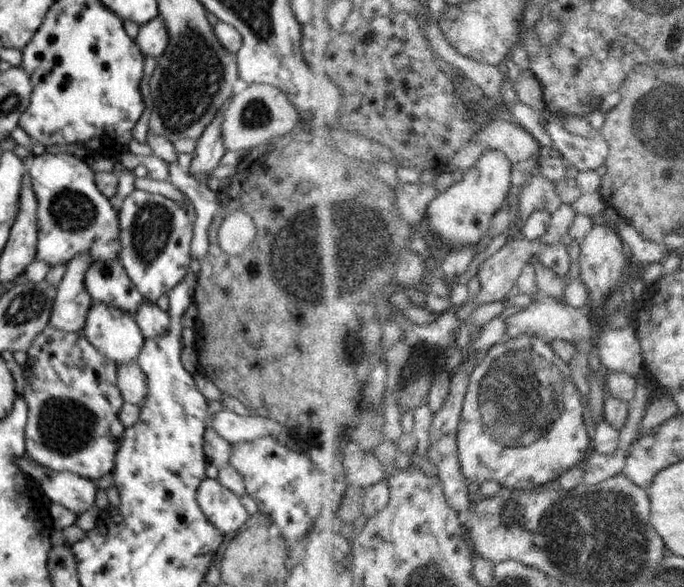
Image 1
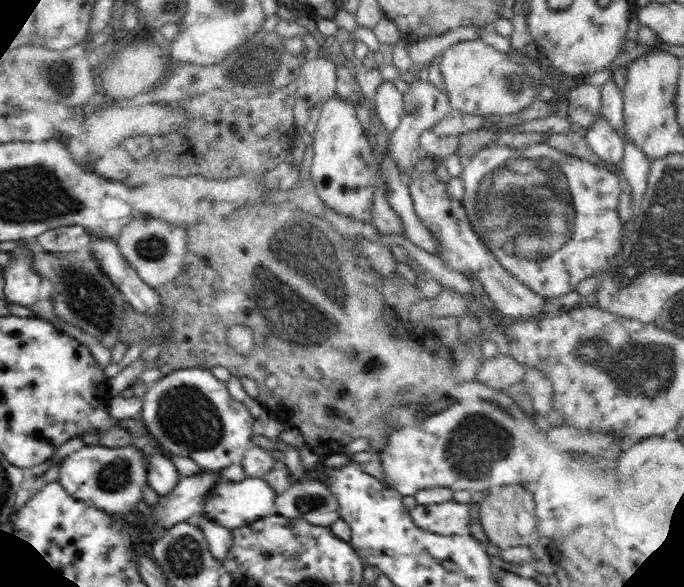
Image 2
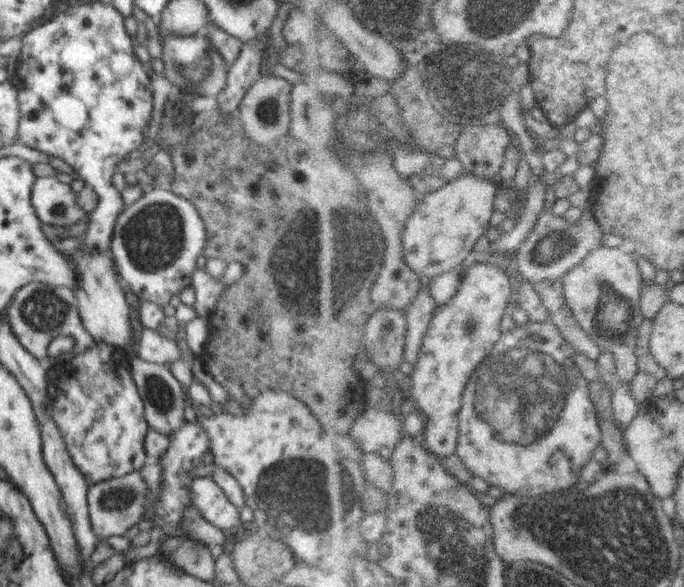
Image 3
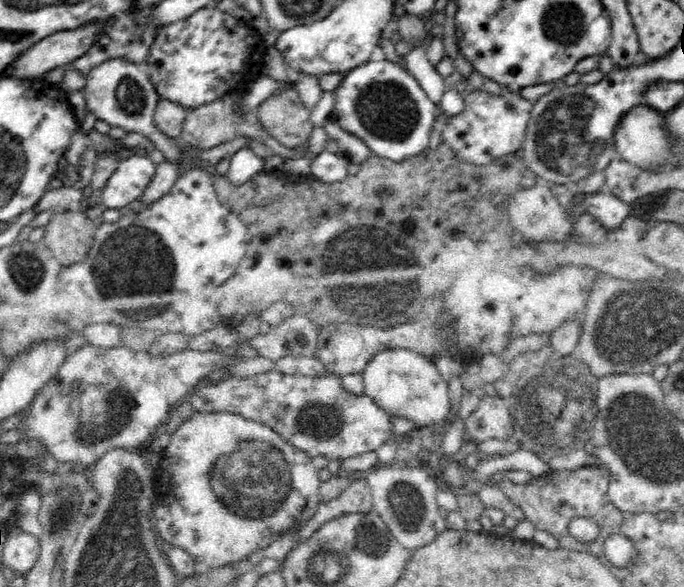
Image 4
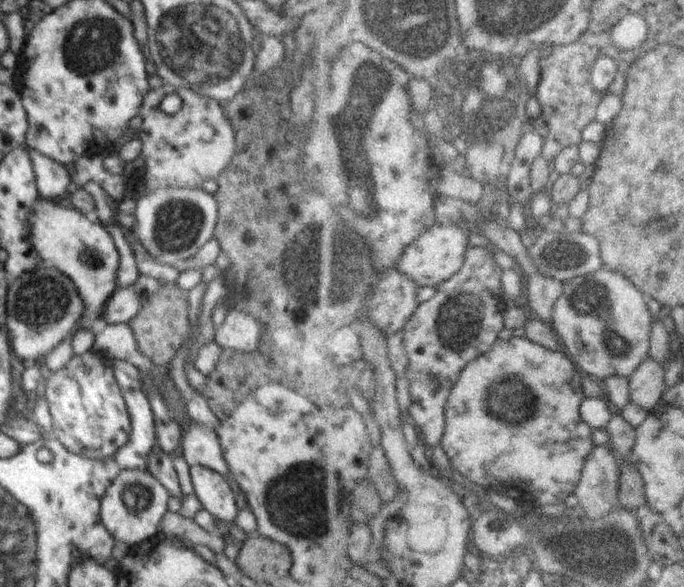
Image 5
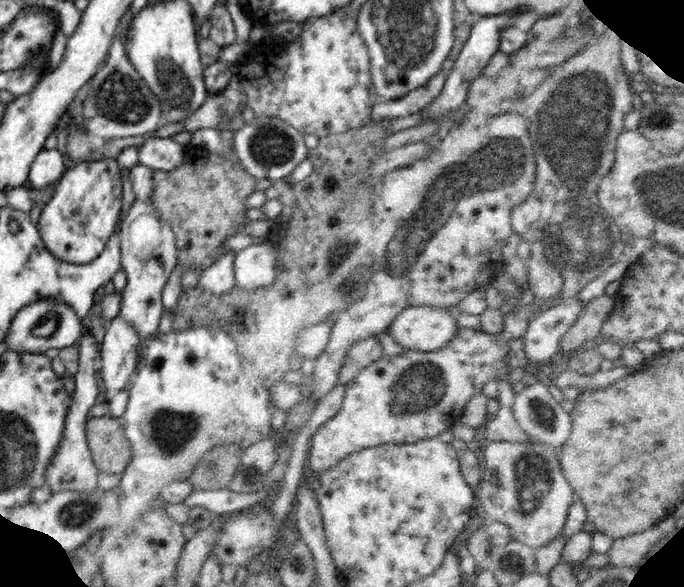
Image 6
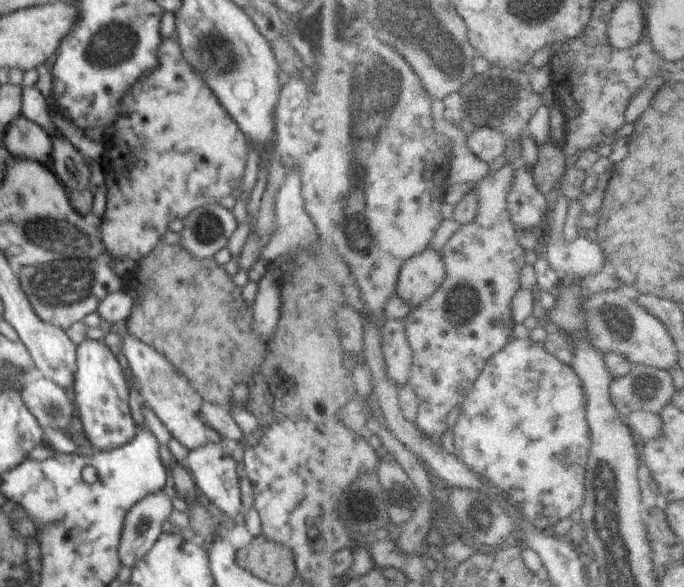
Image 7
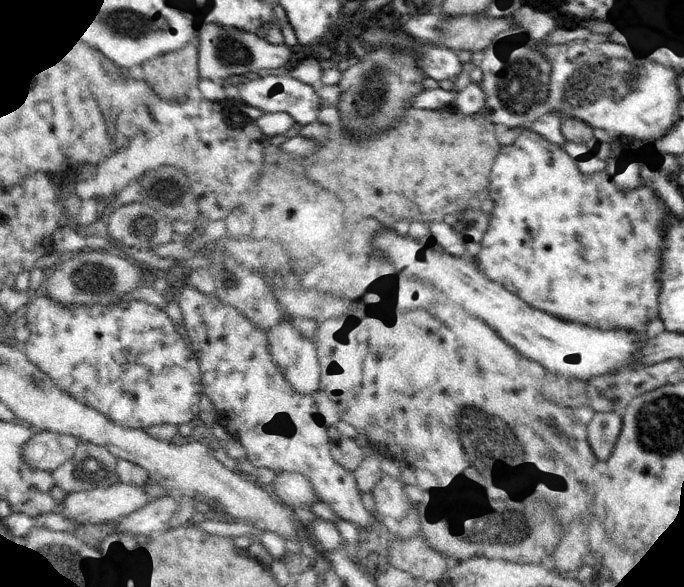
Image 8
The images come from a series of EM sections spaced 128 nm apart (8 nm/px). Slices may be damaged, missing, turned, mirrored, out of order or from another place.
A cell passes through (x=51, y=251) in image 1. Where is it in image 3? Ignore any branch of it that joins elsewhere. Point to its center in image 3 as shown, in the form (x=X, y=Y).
(x=56, y=205)

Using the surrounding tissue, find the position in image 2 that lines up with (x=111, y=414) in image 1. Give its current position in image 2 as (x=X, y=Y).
(x=322, y=548)

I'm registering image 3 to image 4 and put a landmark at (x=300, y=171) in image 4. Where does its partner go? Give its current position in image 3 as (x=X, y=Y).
(x=215, y=328)

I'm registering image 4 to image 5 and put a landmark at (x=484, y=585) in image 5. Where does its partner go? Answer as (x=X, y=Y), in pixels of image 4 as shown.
(x=66, y=466)

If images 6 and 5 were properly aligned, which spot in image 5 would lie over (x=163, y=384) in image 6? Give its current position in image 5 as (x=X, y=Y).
(x=269, y=479)

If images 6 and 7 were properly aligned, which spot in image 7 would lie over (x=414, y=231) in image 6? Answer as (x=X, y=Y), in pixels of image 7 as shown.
(x=356, y=199)

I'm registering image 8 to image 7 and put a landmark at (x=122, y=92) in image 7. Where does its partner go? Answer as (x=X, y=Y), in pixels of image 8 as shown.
(x=637, y=242)

